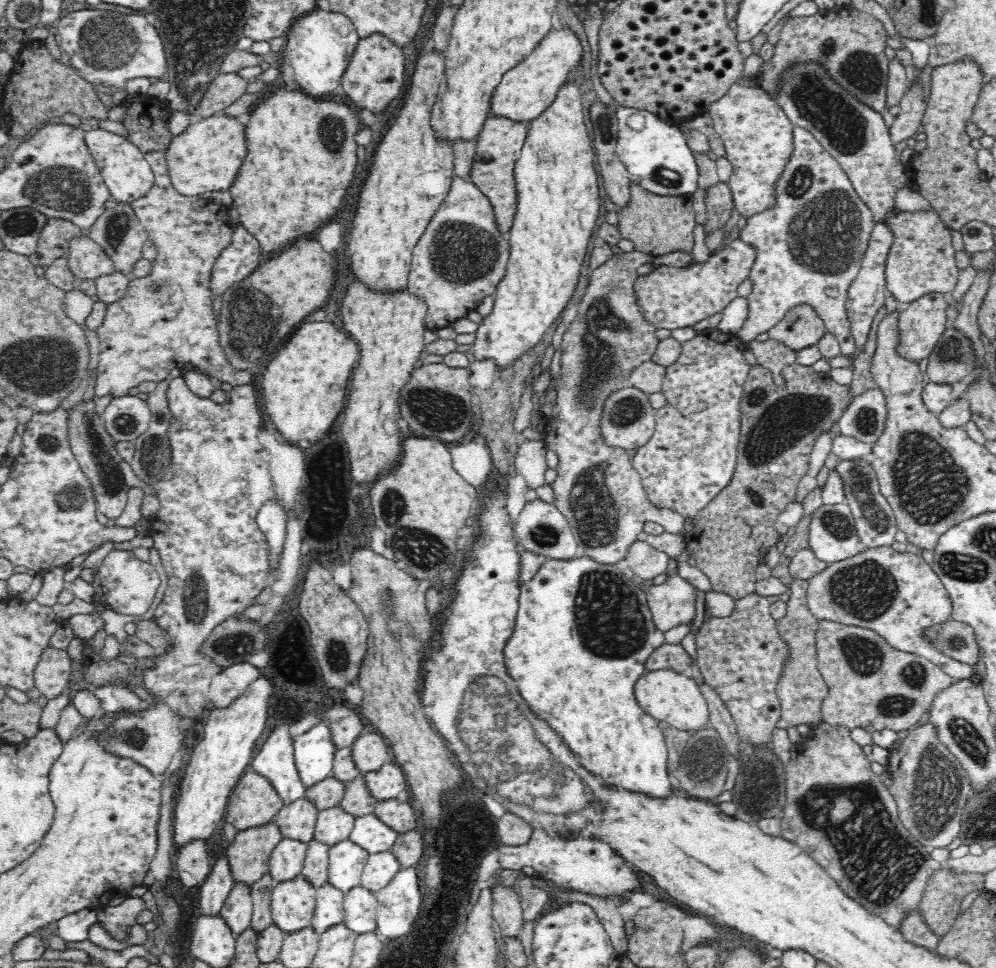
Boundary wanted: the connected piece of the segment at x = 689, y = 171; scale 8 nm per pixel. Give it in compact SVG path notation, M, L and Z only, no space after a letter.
M619 106L617 155L629 172L631 182L660 196L691 195L699 180L694 151L686 141L685 130L664 122L656 115Z

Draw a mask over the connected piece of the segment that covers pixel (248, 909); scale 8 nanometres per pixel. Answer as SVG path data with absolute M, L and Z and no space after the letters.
M235 884L219 914L235 937L251 928L253 902L249 892L246 886Z

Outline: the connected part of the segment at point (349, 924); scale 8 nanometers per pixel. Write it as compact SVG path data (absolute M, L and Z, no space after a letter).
M356 886L344 898L343 924L348 930L361 936L377 931L377 900L372 892Z

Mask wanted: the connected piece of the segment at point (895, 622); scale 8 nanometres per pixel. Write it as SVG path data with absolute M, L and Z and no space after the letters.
M890 546L886 548L868 549L847 560L830 563L820 574L808 581L807 603L812 615L821 621L838 622L846 626L860 626L875 630L894 648L918 655L932 661L938 668L949 674L954 680L970 679L975 676L975 667L965 665L944 653L938 645L937 638L929 634L935 627L942 627L951 620L953 614L952 599L933 569L914 550L900 554Z

